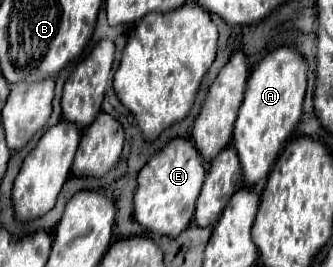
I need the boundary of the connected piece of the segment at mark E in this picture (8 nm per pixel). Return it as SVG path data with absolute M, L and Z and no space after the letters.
M173 137L139 171L137 177L139 185L135 191L137 223L153 233L177 237L193 219L195 201L199 197L203 179L205 179L205 167L195 145L185 137Z

